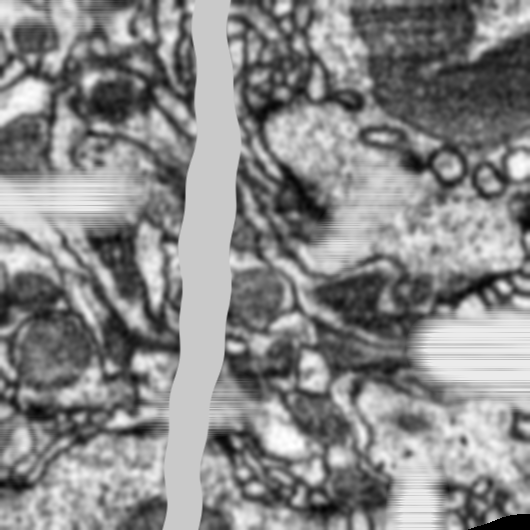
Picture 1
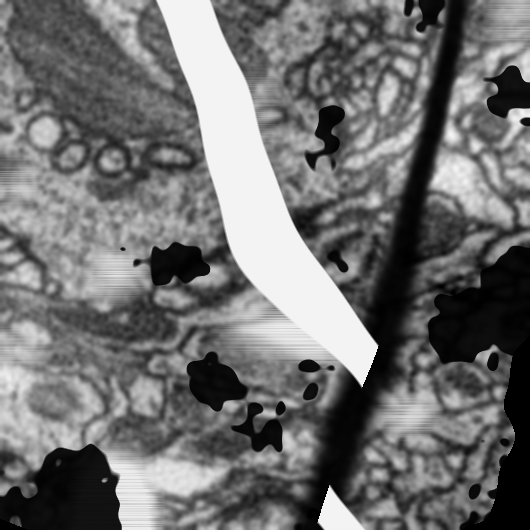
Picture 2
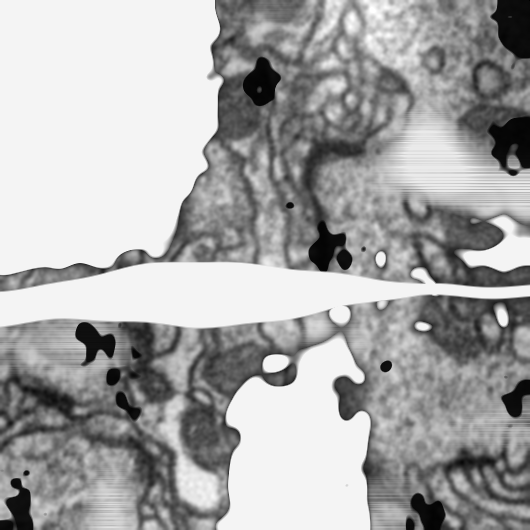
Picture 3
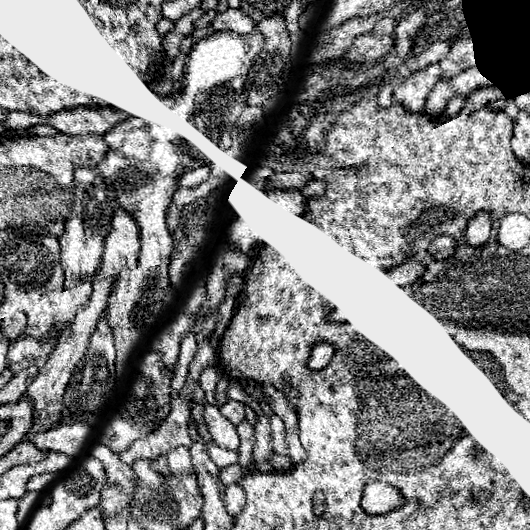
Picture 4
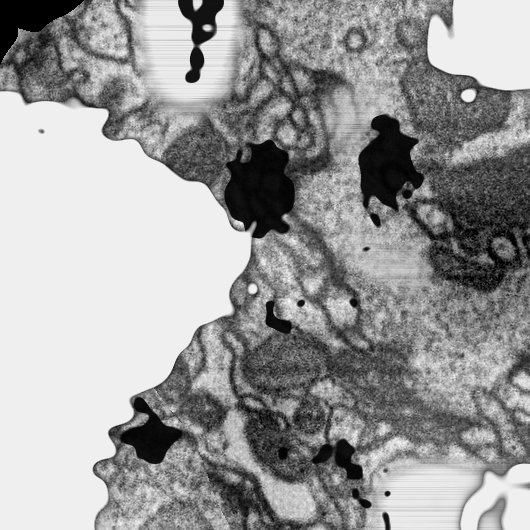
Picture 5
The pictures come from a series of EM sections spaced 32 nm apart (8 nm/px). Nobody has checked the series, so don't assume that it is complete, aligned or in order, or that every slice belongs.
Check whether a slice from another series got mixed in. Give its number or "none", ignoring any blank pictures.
none

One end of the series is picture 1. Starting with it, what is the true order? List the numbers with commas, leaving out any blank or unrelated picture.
1, 2, 4, 3, 5

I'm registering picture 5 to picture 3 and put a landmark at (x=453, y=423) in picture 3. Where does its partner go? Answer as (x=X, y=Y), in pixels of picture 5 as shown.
(x=499, y=337)

